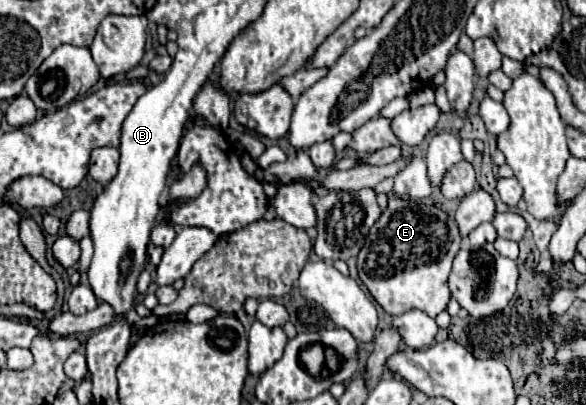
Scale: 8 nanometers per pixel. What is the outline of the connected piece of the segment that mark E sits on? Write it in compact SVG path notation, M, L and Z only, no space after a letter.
M388 197L388 207L372 225L366 243L358 253L358 275L388 315L396 317L408 309L420 309L426 315L436 317L450 301L448 273L460 243L462 239L454 219L438 207Z

